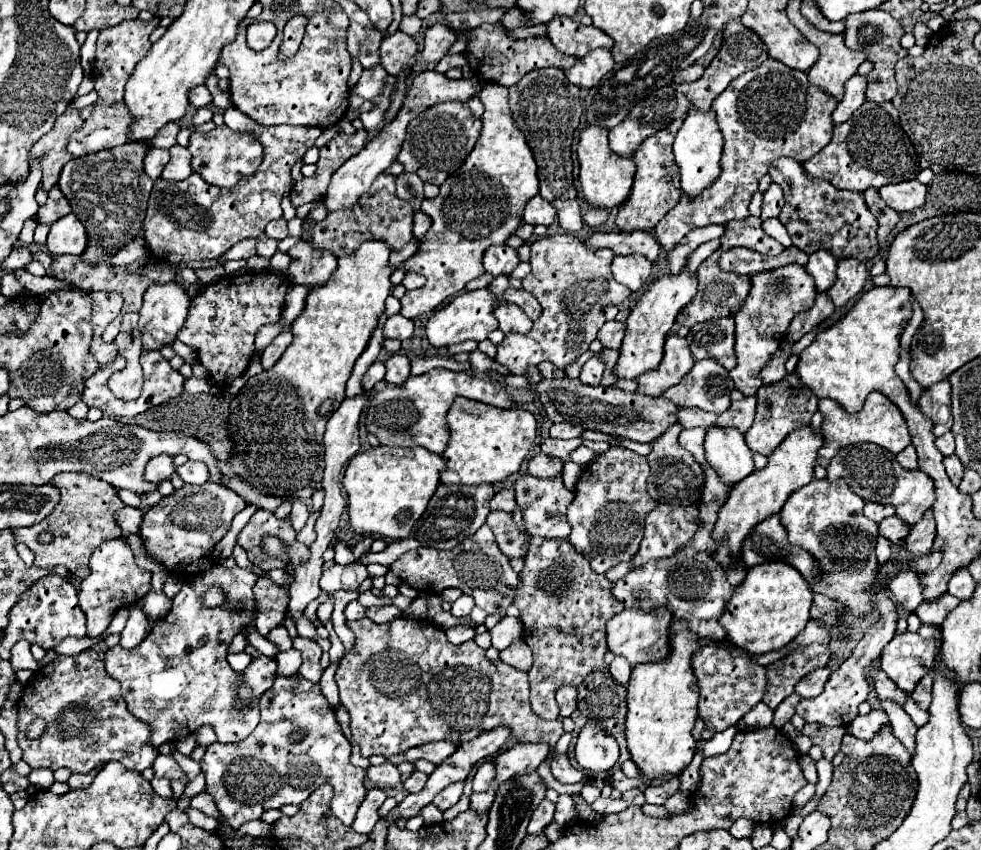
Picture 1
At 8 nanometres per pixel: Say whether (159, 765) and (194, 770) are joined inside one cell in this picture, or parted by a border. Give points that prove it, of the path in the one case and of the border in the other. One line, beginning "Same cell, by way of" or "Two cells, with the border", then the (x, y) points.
Two cells, with the border (173, 755), (173, 758), (175, 758), (177, 764), (179, 764), (181, 770), (185, 773), (188, 782)

